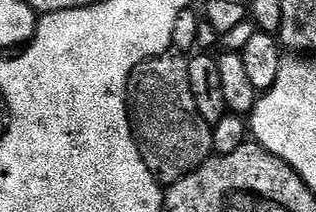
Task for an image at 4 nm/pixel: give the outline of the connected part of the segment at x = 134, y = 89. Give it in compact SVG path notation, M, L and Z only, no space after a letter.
M170 51L145 61L129 76L129 122L143 163L162 186L173 185L191 175L213 152L213 127L199 115L195 95L191 95L189 57Z

